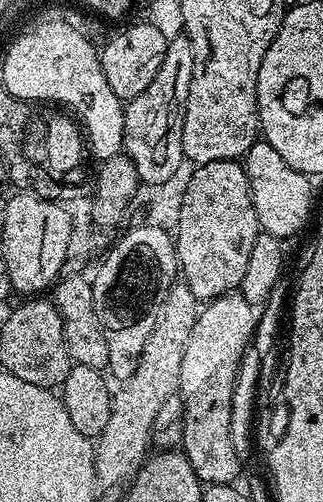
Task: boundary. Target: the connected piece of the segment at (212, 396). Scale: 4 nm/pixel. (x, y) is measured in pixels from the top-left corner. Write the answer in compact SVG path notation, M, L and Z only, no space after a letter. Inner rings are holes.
M241 293L221 295L219 299L209 300L199 310L196 325L192 325L192 337L188 337L188 345L184 349L184 361L180 365L180 381L177 394L184 401L184 437L180 450L188 457L196 477L203 484L235 482L240 460L232 445L232 434L229 432L229 421L232 417L232 397L234 382L237 381L238 367L242 355L251 346L258 327L259 312L248 301L244 301Z

